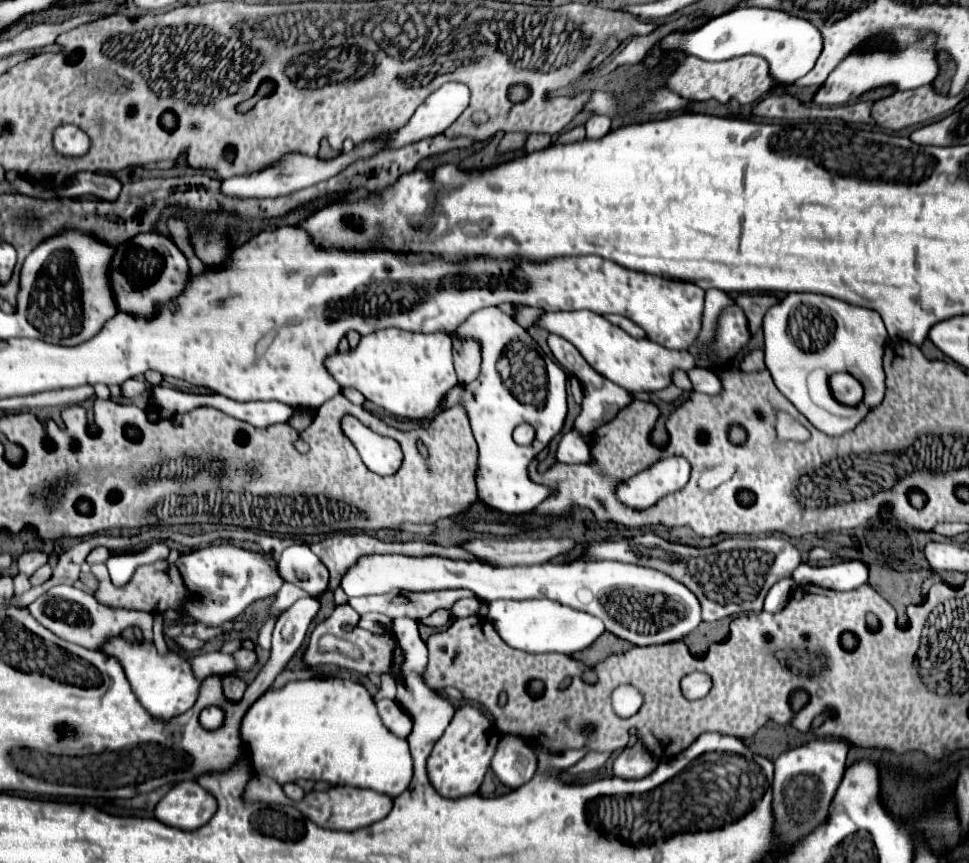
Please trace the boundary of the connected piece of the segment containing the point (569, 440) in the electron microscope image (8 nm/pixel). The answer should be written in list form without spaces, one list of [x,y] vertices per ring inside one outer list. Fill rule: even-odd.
[[[571,430],[559,442],[557,460],[559,462],[585,462],[585,452],[589,453],[589,460],[591,460],[590,445],[583,440],[583,436],[577,430]]]

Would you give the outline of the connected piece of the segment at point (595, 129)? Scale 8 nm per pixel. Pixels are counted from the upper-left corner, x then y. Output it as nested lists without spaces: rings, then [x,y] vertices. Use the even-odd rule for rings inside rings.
[[[593,114],[587,120],[585,130],[587,130],[587,138],[601,138],[611,130],[611,118],[601,116],[601,114]]]

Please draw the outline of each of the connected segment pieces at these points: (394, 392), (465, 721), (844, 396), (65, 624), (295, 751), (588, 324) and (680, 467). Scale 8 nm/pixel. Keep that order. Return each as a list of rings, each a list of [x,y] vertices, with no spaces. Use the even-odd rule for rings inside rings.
[[[383,328],[363,336],[359,344],[347,352],[333,352],[325,358],[325,368],[341,388],[359,390],[369,402],[383,408],[399,420],[425,420],[443,396],[457,384],[451,358],[449,334],[415,334],[399,328]]]
[[[473,706],[459,708],[427,760],[429,780],[435,790],[445,798],[461,798],[467,794],[475,794],[483,782],[483,776],[489,770],[489,762],[495,754],[499,738],[501,732],[491,724],[491,720],[483,712]]]
[[[833,374],[829,378],[829,386],[831,392],[835,396],[835,400],[839,400],[841,404],[847,406],[857,406],[863,402],[863,386],[857,378],[853,378],[851,374]]]
[[[53,586],[49,592],[39,596],[29,604],[31,616],[51,630],[55,636],[85,646],[85,648],[103,648],[113,636],[119,636],[125,628],[137,626],[143,632],[143,640],[153,640],[153,616],[149,612],[129,612],[129,610],[111,610],[99,604],[91,594],[77,590],[75,586]]]
[[[311,678],[301,682],[289,682],[281,690],[263,694],[245,714],[245,728],[241,728],[241,738],[251,754],[255,772],[273,778],[281,786],[305,778],[313,782],[323,780],[333,786],[341,784],[355,788],[371,788],[389,798],[397,798],[409,788],[413,778],[413,760],[407,740],[397,738],[391,730],[385,728],[371,694],[363,684],[353,680]]]
[[[579,310],[579,312],[545,312],[537,318],[535,326],[547,330],[549,334],[565,336],[579,352],[581,356],[605,378],[625,388],[629,394],[635,392],[657,392],[673,384],[673,372],[683,370],[689,372],[695,366],[695,360],[689,352],[675,352],[667,350],[661,344],[651,342],[649,338],[637,340],[631,338],[621,328],[607,322],[603,316]]]
[[[665,458],[649,470],[633,476],[619,488],[621,502],[631,508],[649,508],[663,496],[683,488],[689,480],[691,466],[683,458]]]

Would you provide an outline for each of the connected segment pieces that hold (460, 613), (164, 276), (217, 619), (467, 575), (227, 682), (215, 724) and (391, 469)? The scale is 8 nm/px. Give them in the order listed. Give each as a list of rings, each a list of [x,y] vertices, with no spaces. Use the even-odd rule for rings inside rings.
[[[465,598],[465,600],[459,600],[459,602],[451,608],[451,614],[453,614],[453,618],[463,618],[463,616],[477,614],[477,610],[479,610],[477,600],[473,600],[473,598]]]
[[[158,232],[140,233],[133,239],[133,244],[137,244],[145,250],[154,250],[159,252],[166,262],[161,272],[151,282],[147,282],[145,286],[134,286],[131,276],[121,274],[121,262],[123,262],[123,254],[120,245],[117,246],[113,258],[111,260],[110,283],[114,293],[115,302],[117,302],[117,310],[125,311],[127,314],[139,314],[143,318],[151,318],[157,314],[159,310],[159,302],[171,302],[173,298],[177,298],[177,294],[181,294],[181,290],[185,290],[189,278],[191,278],[191,270],[189,270],[189,262],[185,258],[185,254],[176,246],[170,236],[165,236]]]
[[[209,546],[189,554],[183,554],[177,560],[185,588],[195,592],[199,588],[201,598],[185,598],[185,610],[169,610],[163,614],[169,622],[179,622],[191,618],[205,624],[207,628],[219,628],[225,622],[233,622],[251,602],[273,596],[281,588],[281,578],[277,576],[275,562],[269,554],[249,552],[237,546]]]
[[[365,556],[341,580],[341,588],[351,596],[385,594],[393,588],[401,590],[443,590],[467,588],[481,600],[493,602],[501,598],[533,600],[549,598],[575,610],[593,614],[605,622],[605,628],[621,640],[635,646],[667,644],[681,640],[701,622],[701,608],[695,594],[659,570],[623,564],[623,562],[545,562],[533,566],[499,568],[479,562],[461,562],[445,558],[409,558],[409,556]]]
[[[223,676],[223,692],[225,692],[227,698],[241,700],[245,688],[247,686],[245,686],[245,682],[241,678],[237,678],[237,676]]]
[[[207,706],[201,710],[199,722],[205,730],[217,730],[225,724],[225,710],[221,706]]]
[[[353,416],[341,418],[341,430],[353,442],[369,470],[379,476],[397,474],[403,462],[403,450],[397,441],[375,434]]]

